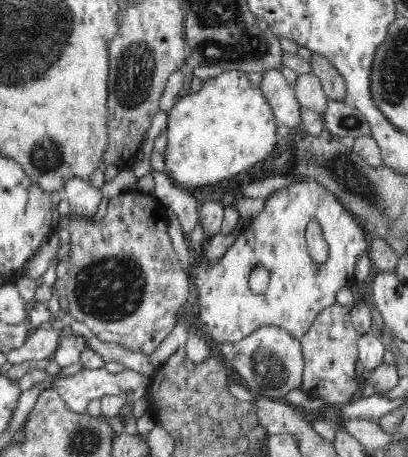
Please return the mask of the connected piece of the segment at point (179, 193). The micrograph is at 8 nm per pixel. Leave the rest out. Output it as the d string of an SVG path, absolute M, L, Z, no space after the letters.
M150 171L154 178L154 196L163 204L167 213L172 212L177 215L182 233L186 240L193 229L197 227L199 221L199 205L197 200L187 192L187 189L175 185L166 172Z

